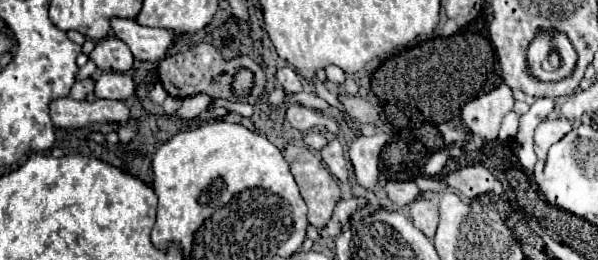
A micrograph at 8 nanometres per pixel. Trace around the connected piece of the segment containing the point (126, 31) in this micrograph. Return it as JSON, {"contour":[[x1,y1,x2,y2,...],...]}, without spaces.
{"contour":[[111,19,111,33,125,41,135,59,157,63,175,43,175,33,161,27,145,27,135,19]]}

